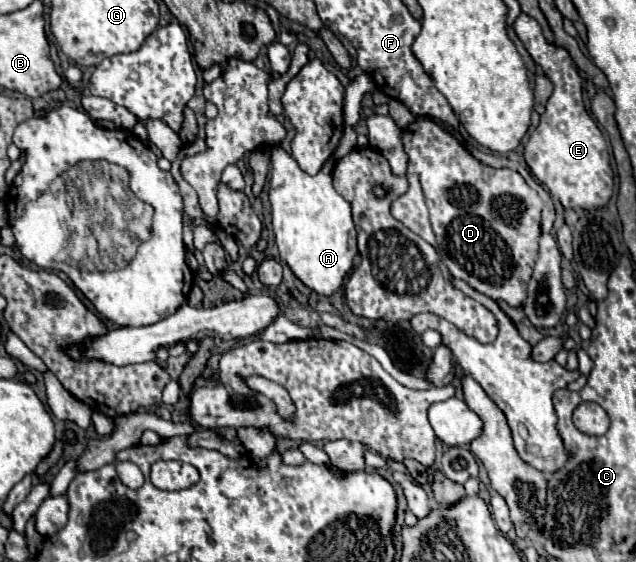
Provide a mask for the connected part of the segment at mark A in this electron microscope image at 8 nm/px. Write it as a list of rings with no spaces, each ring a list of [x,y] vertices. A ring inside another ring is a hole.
[[[280,146],[272,150],[270,204],[280,258],[286,260],[294,276],[304,286],[324,296],[332,296],[342,288],[358,252],[350,204],[334,190],[332,168],[334,158],[330,158],[316,176],[310,176],[300,170],[296,160]]]

